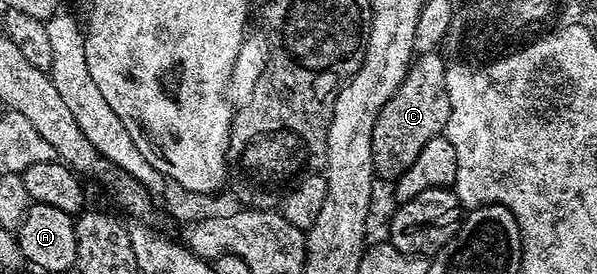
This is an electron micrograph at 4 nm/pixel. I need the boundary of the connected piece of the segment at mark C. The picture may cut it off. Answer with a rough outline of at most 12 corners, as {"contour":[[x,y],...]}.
{"contour":[[418,55],[372,129],[378,179],[404,177],[451,110],[446,59]]}

